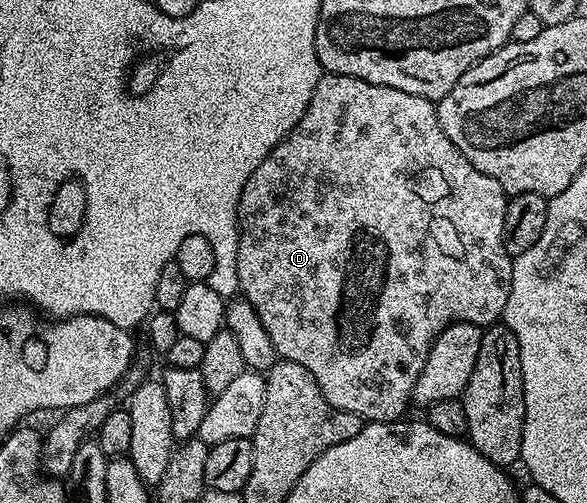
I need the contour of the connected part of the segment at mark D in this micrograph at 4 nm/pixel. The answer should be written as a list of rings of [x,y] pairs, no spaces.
[[[331,74],[321,75],[318,86],[314,86],[314,94],[306,106],[306,114],[302,114],[302,118],[296,123],[291,134],[285,140],[280,140],[278,146],[274,146],[274,150],[270,150],[270,154],[266,154],[266,158],[262,158],[258,170],[254,170],[254,174],[250,174],[250,178],[242,190],[242,198],[238,202],[238,218],[236,219],[236,228],[240,232],[238,234],[238,258],[236,259],[240,292],[243,299],[249,300],[254,306],[258,318],[262,318],[262,326],[266,326],[266,334],[270,334],[270,342],[274,342],[277,357],[290,362],[298,362],[298,366],[306,366],[306,370],[310,370],[314,382],[318,382],[318,386],[322,390],[326,402],[330,402],[330,406],[334,406],[338,410],[346,410],[350,414],[358,414],[365,422],[389,424],[392,420],[401,419],[407,413],[404,411],[407,410],[408,404],[410,405],[412,391],[422,374],[422,366],[426,366],[426,358],[430,354],[434,342],[442,334],[442,330],[446,330],[446,326],[450,326],[454,322],[491,326],[503,317],[506,298],[510,298],[513,262],[513,257],[506,254],[504,245],[504,223],[506,222],[508,201],[509,197],[502,190],[502,186],[498,186],[498,182],[494,182],[494,178],[490,178],[490,174],[482,174],[482,170],[473,166],[466,158],[466,154],[462,154],[462,150],[458,150],[458,146],[454,146],[454,142],[450,142],[450,138],[446,138],[436,113],[436,104],[433,101],[422,98],[418,94],[406,94],[406,90],[394,90],[390,86],[362,82],[358,78]]]

